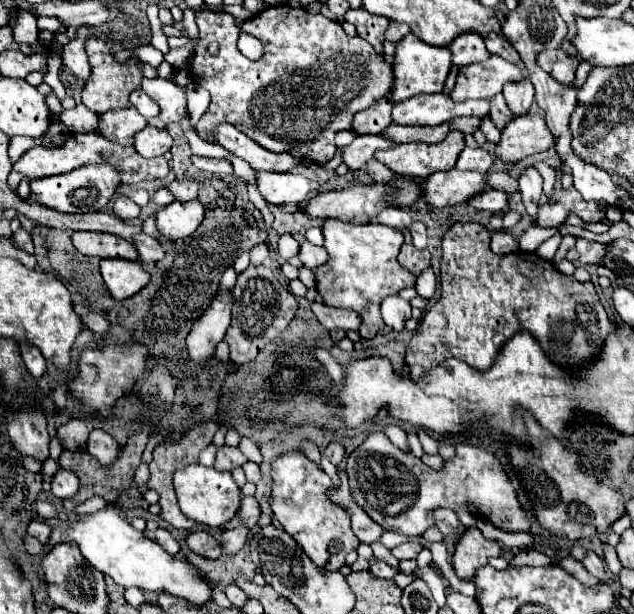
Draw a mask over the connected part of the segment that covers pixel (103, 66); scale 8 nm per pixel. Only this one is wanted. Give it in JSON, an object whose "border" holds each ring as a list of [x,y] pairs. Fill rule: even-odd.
{"border":[[[92,35],[86,41],[88,59],[90,59],[90,65],[92,65],[92,77],[88,79],[88,83],[82,89],[82,103],[88,109],[92,109],[94,113],[98,113],[98,115],[108,111],[108,109],[128,107],[130,105],[128,95],[134,89],[140,89],[142,87],[142,79],[144,79],[144,73],[142,73],[144,63],[138,57],[130,57],[126,63],[116,61],[116,57],[112,53],[112,41],[114,41],[112,37],[102,37],[102,35],[100,37]]]}

